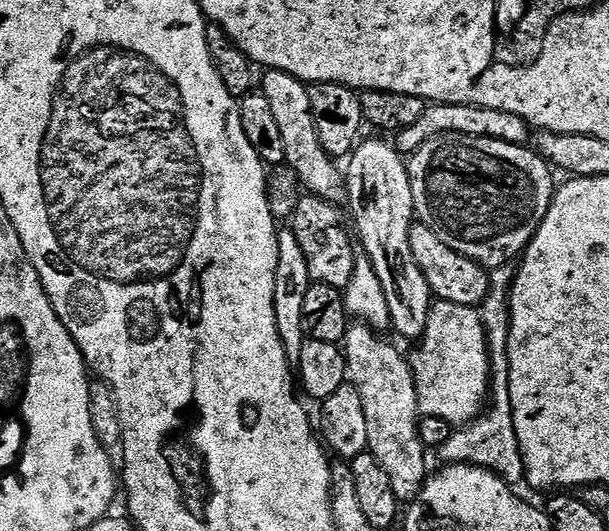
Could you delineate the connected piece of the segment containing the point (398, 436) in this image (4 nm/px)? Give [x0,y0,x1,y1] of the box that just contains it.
[342,322,427,504]

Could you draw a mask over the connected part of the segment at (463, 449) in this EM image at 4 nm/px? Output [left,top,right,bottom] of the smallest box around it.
[434,263,524,487]

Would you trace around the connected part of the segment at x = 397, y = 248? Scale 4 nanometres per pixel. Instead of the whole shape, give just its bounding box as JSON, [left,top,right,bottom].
[346,139,434,342]

